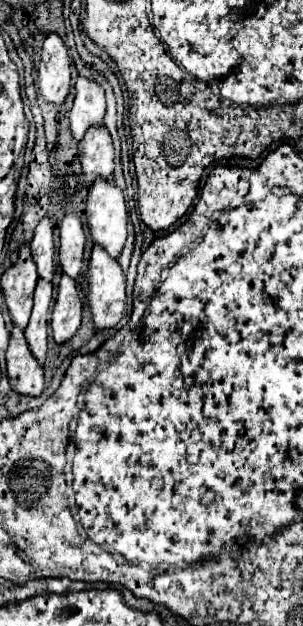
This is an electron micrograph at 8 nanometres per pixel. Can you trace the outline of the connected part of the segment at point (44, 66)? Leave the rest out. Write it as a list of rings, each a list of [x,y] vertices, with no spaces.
[[[49,34],[39,64],[39,94],[51,102],[61,106],[69,96],[71,88],[71,64],[67,56],[67,48],[57,34]]]

